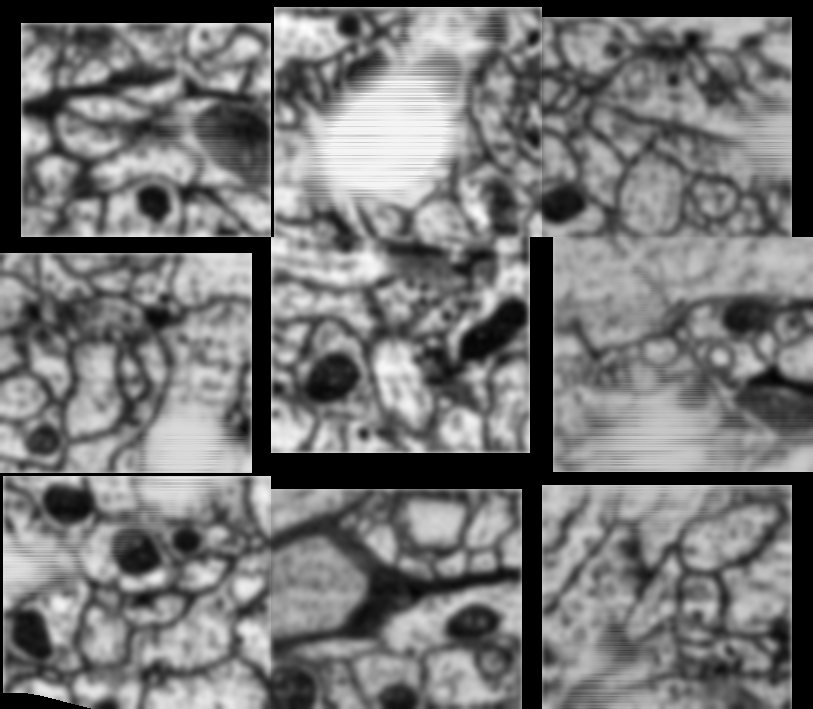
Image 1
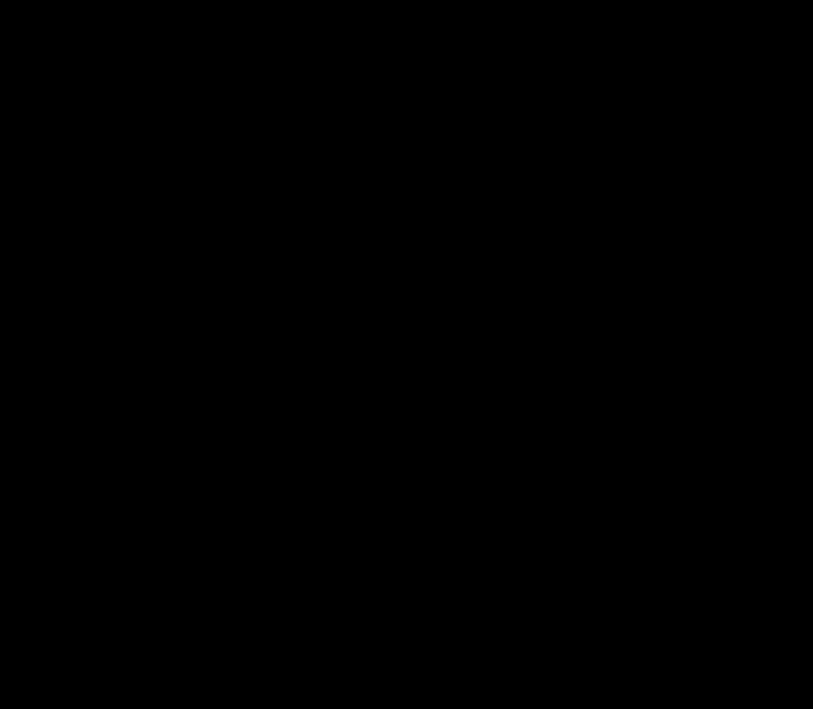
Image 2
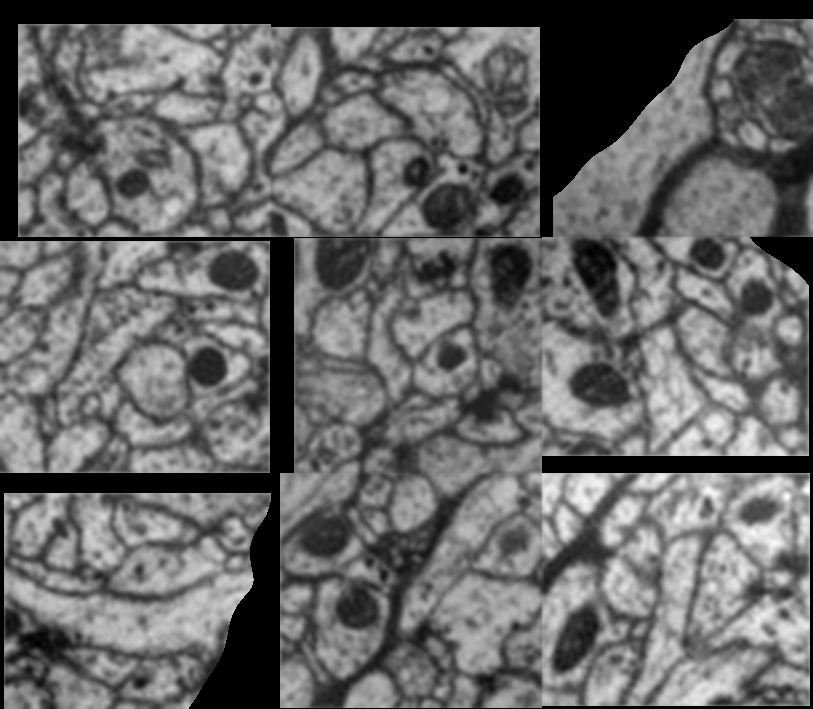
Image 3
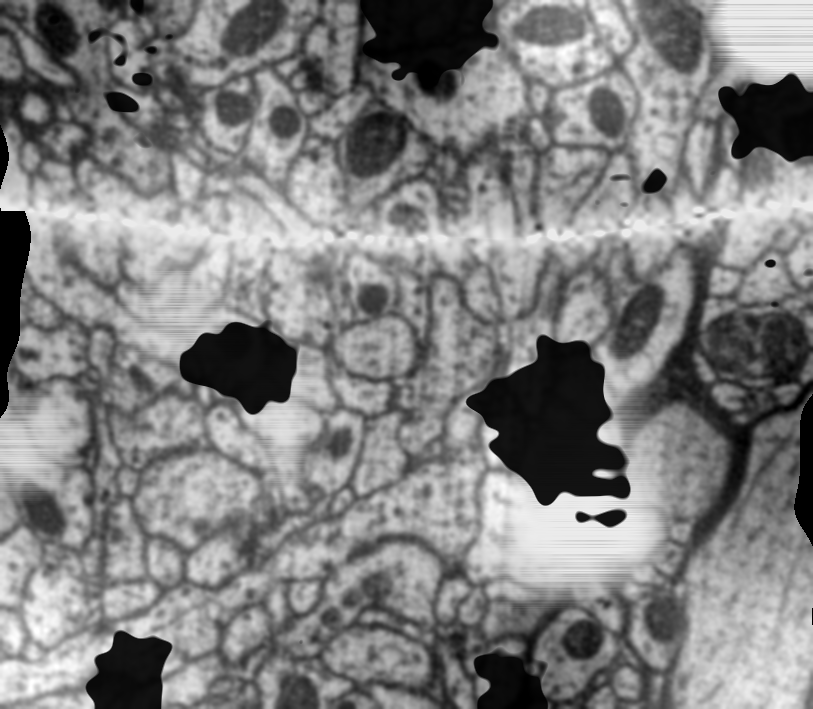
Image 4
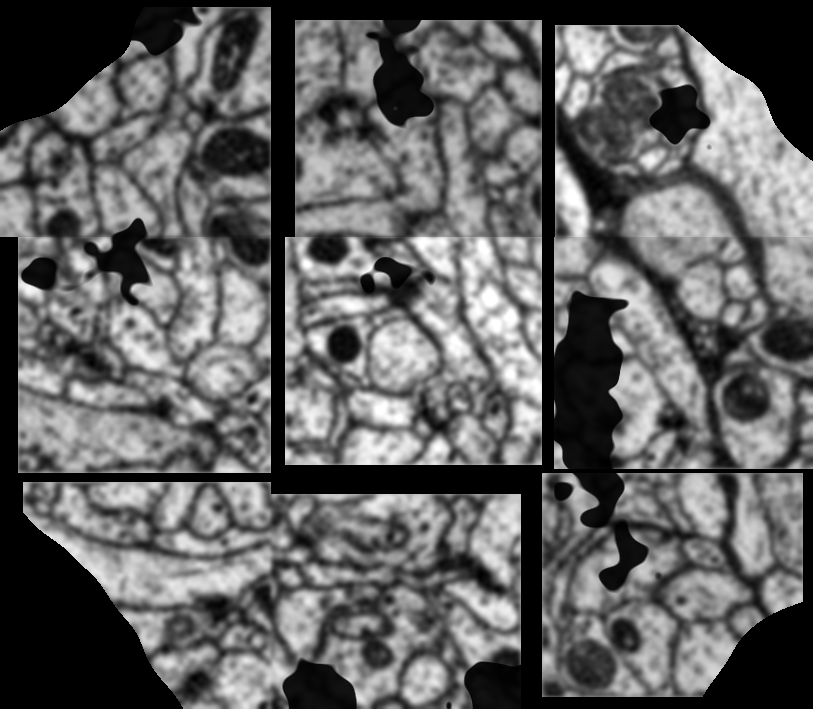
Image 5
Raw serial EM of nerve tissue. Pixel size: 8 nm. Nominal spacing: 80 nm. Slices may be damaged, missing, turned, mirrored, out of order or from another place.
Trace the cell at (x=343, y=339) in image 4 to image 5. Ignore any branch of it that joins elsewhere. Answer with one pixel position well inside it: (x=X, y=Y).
(x=402, y=354)

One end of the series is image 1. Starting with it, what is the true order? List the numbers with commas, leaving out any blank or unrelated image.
1, 4, 3, 5

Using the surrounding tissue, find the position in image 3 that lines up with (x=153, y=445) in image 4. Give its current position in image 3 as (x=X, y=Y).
(x=225, y=178)

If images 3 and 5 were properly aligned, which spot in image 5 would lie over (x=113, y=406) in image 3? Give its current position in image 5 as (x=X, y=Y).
(x=435, y=396)

